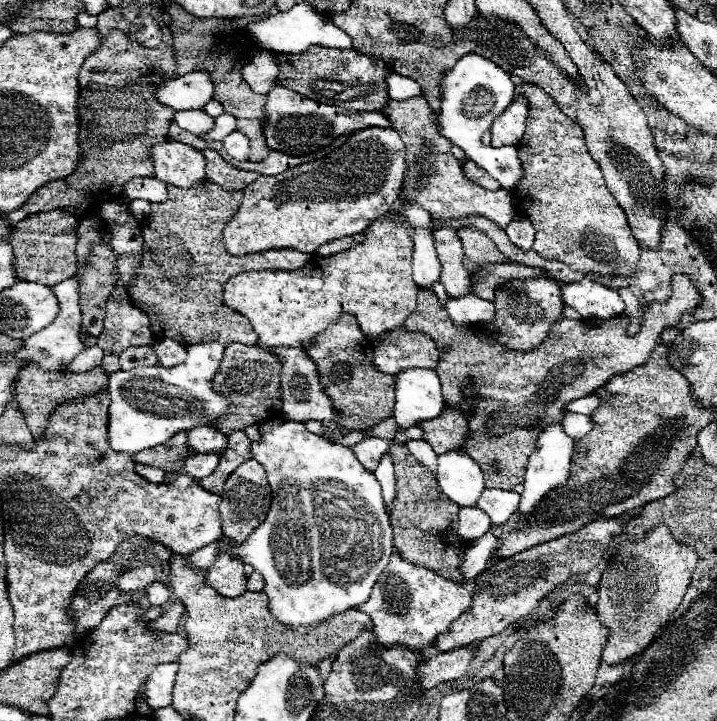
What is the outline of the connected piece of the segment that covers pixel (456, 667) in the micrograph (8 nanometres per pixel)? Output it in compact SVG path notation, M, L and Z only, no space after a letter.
M468 646L468 648L456 648L452 652L442 652L426 658L416 670L416 674L420 676L422 690L430 690L440 682L448 682L464 676L470 668L470 658L474 656L474 652L476 650Z

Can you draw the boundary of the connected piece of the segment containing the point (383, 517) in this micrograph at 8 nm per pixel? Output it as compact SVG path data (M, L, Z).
M266 420L258 424L258 432L260 440L250 444L250 456L258 460L268 474L272 508L248 542L234 546L232 552L264 576L270 610L280 622L314 626L330 618L330 614L340 614L366 602L376 578L388 566L392 556L392 526L384 510L382 490L374 474L356 460L352 448L316 436L300 422Z

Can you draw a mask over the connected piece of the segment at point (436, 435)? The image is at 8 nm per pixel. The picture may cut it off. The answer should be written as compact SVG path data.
M444 406L444 412L438 418L418 424L424 430L422 440L426 440L438 456L462 448L468 438L468 416L470 412L466 410L464 414L464 408L458 410L458 406Z

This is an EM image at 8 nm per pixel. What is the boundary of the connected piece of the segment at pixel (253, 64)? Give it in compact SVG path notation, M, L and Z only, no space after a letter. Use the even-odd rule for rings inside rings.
M262 50L242 68L242 78L256 94L266 94L276 86L276 70L278 66L274 64L272 52Z

